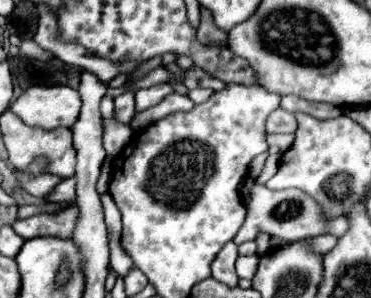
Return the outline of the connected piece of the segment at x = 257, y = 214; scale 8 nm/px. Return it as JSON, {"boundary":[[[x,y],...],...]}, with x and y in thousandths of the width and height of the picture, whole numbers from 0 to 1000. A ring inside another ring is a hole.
{"boundary":[[[682,617],[682,631],[671,638],[671,678],[666,678],[666,732],[650,758],[650,772],[639,779],[639,792],[628,799],[633,819],[655,819],[666,805],[687,805],[698,779],[714,779],[736,799],[757,799],[774,812],[795,812],[811,799],[844,799],[844,792],[865,792],[865,785],[903,785],[930,772],[930,732],[903,732],[903,738],[876,738],[871,711],[860,698],[860,685],[849,685],[838,671],[838,658],[827,658],[811,638],[779,631],[779,638],[725,638],[709,617]]]}

